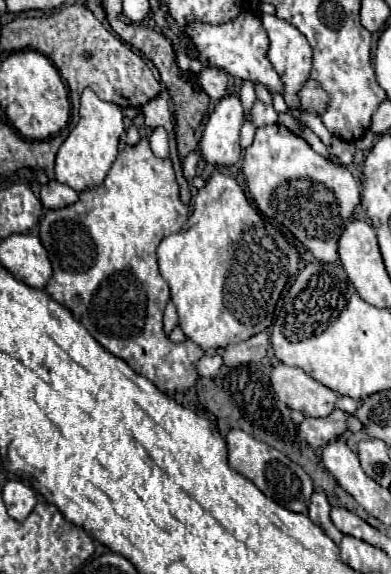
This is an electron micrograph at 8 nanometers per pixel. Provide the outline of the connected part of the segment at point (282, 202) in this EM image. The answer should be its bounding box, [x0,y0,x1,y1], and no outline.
[243,124,359,262]

